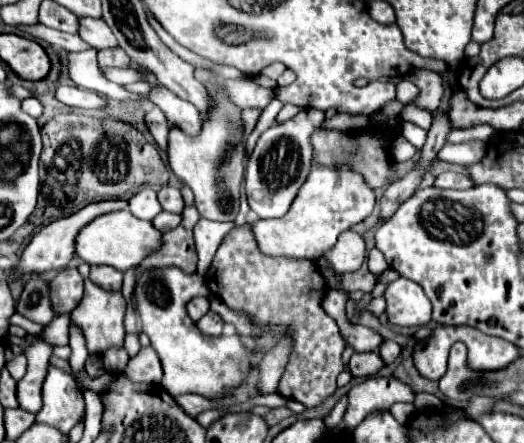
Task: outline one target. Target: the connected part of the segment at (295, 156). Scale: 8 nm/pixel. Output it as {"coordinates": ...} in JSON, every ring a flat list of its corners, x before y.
{"coordinates":[[304,108,294,118,282,124,274,124,260,138,258,144,248,158,246,166,246,196,248,206,260,218,282,218,292,200,296,198,300,186,306,182,312,164,312,144,310,134,318,124,324,122,324,110]]}

